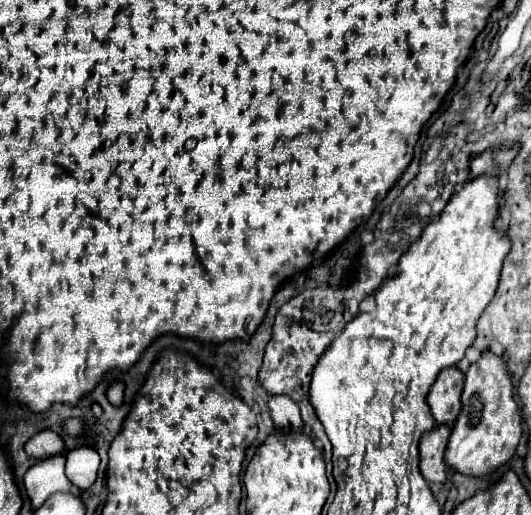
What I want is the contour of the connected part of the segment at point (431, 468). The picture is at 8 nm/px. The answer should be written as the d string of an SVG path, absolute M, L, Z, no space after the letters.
M439 425L421 439L419 469L425 481L429 483L445 483L449 477L449 465L445 463L445 449L449 437L451 437L451 427Z

